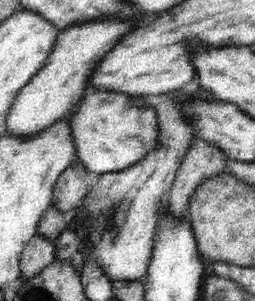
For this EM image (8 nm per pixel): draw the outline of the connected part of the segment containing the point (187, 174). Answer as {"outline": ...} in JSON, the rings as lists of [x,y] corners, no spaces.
{"outline":[[[195,139],[167,193],[169,213],[176,213],[177,217],[187,217],[189,199],[197,186],[209,177],[223,173],[227,169],[227,159],[229,157],[226,153],[217,149],[211,141]]]}

